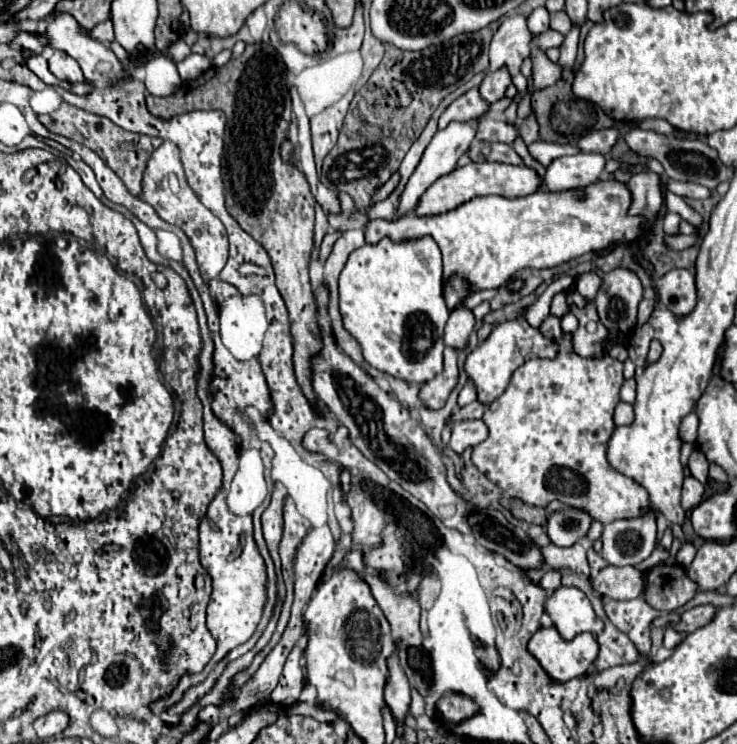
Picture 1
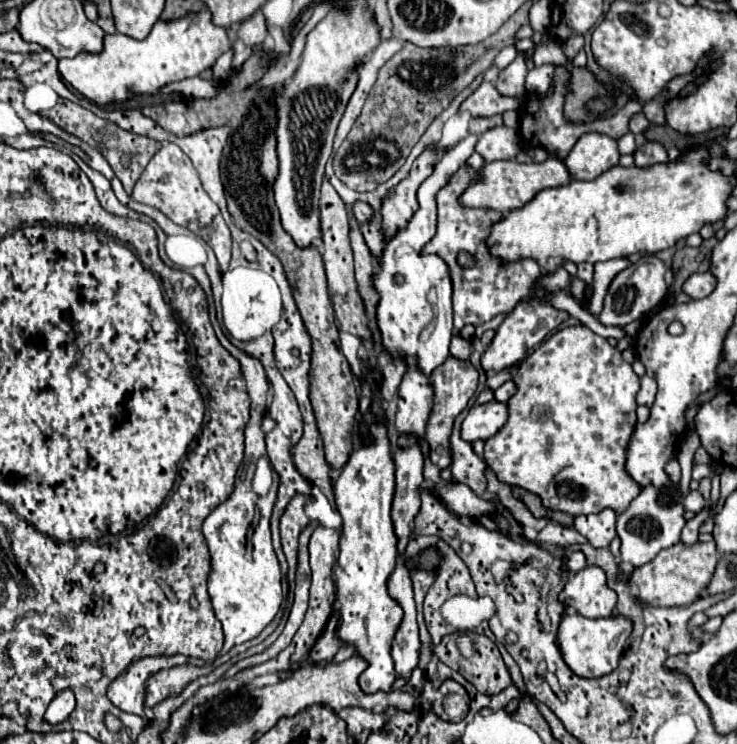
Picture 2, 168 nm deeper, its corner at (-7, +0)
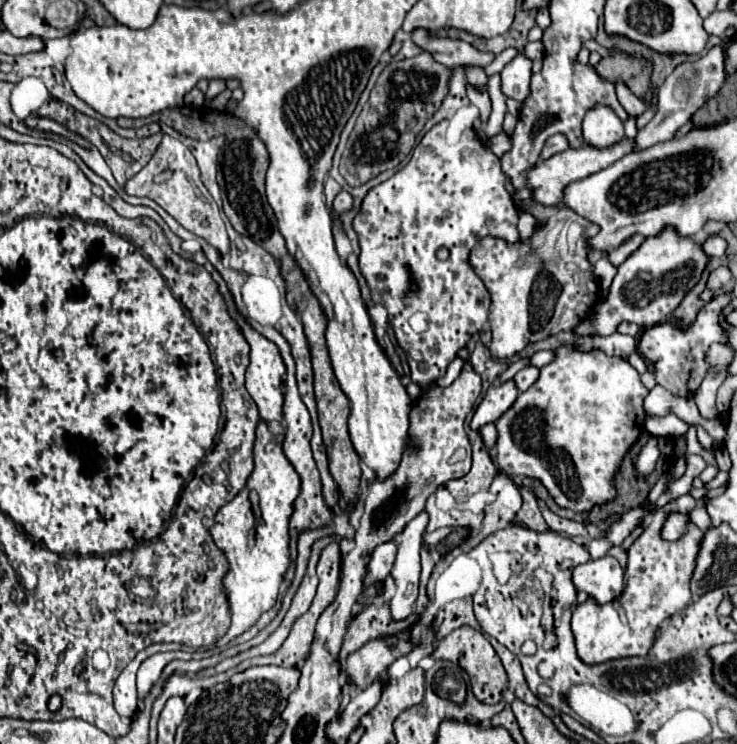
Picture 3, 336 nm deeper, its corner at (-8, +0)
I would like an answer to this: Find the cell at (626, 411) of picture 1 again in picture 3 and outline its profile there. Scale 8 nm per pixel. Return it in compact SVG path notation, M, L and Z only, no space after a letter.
M666 415L666 417L648 417L646 421L646 429L652 435L662 435L662 437L682 437L688 431L688 423L684 423L682 419L678 419L676 415Z

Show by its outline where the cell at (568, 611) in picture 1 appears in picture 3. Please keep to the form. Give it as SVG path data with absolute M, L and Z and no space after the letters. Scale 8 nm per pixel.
M612 555L590 559L574 569L574 585L600 605L616 599L624 589L624 569Z

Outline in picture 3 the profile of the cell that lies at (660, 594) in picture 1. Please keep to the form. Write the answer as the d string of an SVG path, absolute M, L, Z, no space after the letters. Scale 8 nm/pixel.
M682 495L654 513L652 523L628 549L630 569L626 571L626 587L620 599L606 605L596 603L596 599L588 599L576 605L572 613L572 633L576 639L578 657L584 663L596 665L610 659L648 655L650 647L654 645L658 625L670 615L682 611L692 601L690 573L694 571L694 557L698 555L702 531L694 523L688 523L686 533L678 541L662 541L660 531L670 513L690 513L694 505L696 501L690 495Z

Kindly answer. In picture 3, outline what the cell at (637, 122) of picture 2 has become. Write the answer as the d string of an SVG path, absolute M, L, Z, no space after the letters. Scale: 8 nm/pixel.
M616 81L616 83L614 83L614 87L616 87L618 101L620 101L620 105L626 109L626 113L628 113L628 115L642 115L642 113L646 111L644 101L642 101L642 99L638 99L638 97L636 97L628 87L626 87L626 83Z

